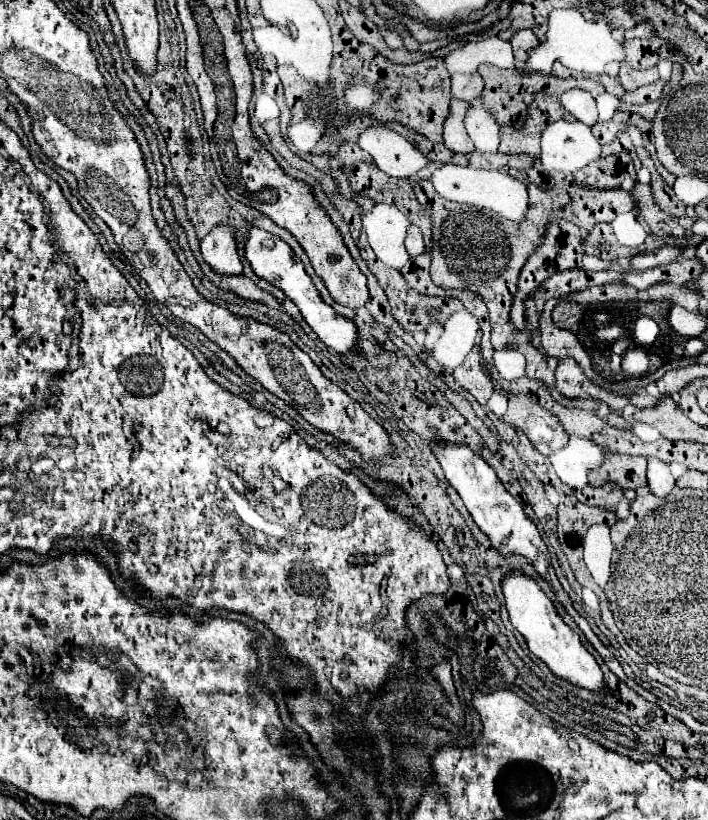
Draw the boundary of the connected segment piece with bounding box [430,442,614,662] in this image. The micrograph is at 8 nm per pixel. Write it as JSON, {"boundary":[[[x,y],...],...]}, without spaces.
{"boundary":[[[430,442],[430,448],[432,452],[436,454],[438,462],[442,464],[442,470],[446,474],[446,480],[456,488],[456,492],[460,494],[460,498],[464,500],[470,516],[474,518],[474,522],[478,524],[478,528],[490,538],[492,546],[502,554],[502,556],[508,556],[508,554],[516,554],[516,556],[524,556],[540,576],[544,576],[548,580],[548,584],[552,586],[554,594],[558,596],[560,604],[566,608],[566,612],[576,620],[578,628],[586,634],[586,638],[590,640],[590,644],[598,650],[598,654],[604,658],[604,662],[610,662],[614,656],[610,654],[610,650],[600,642],[600,638],[592,632],[590,624],[574,610],[568,594],[562,590],[558,578],[556,578],[556,572],[550,564],[550,554],[548,554],[548,548],[546,544],[542,542],[540,538],[540,532],[538,528],[534,526],[534,522],[524,514],[524,508],[522,504],[510,496],[506,492],[506,488],[502,486],[502,482],[498,480],[496,472],[486,464],[484,458],[480,458],[478,454],[474,454],[468,446],[456,446],[456,444],[446,444],[446,446],[440,446],[440,442]]]}

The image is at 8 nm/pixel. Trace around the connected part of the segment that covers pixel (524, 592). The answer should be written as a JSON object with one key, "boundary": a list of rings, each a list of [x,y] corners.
{"boundary":[[[510,572],[502,582],[506,608],[516,630],[526,638],[526,644],[534,656],[538,656],[552,670],[556,678],[562,678],[574,686],[598,692],[602,696],[612,696],[610,688],[604,682],[604,674],[594,660],[594,656],[584,648],[578,634],[564,624],[564,620],[556,614],[550,598],[542,592],[542,588],[522,572]]]}

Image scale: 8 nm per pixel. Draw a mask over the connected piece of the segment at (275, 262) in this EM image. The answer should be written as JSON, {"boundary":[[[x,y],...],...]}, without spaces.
{"boundary":[[[256,226],[250,228],[250,234],[244,242],[244,254],[254,270],[254,274],[266,282],[270,282],[272,286],[280,288],[294,304],[296,308],[300,310],[304,322],[316,332],[316,336],[328,346],[332,348],[334,352],[338,354],[348,354],[352,350],[352,346],[356,346],[358,342],[358,332],[356,332],[356,326],[352,320],[346,320],[344,316],[336,314],[330,306],[326,306],[318,294],[318,290],[314,288],[312,284],[312,278],[306,274],[304,270],[304,264],[300,262],[300,258],[292,252],[292,248],[280,240],[278,236],[266,232],[266,230],[260,230]]]}

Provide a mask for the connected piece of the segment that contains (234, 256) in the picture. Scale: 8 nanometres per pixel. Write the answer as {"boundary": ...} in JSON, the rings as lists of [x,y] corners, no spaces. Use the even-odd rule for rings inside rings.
{"boundary":[[[216,226],[212,234],[208,234],[200,242],[200,252],[204,262],[216,272],[216,274],[240,274],[242,262],[236,250],[234,230],[230,226]]]}

